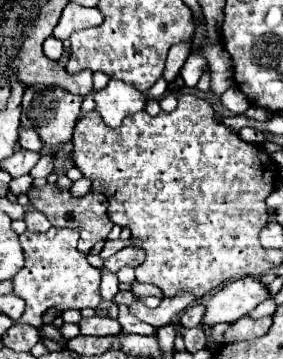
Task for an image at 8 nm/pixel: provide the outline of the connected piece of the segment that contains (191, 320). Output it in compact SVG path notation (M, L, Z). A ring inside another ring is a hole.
M194 303L190 309L186 309L186 311L180 315L180 323L182 323L184 327L198 327L198 325L202 323L204 311L206 311L204 305Z

